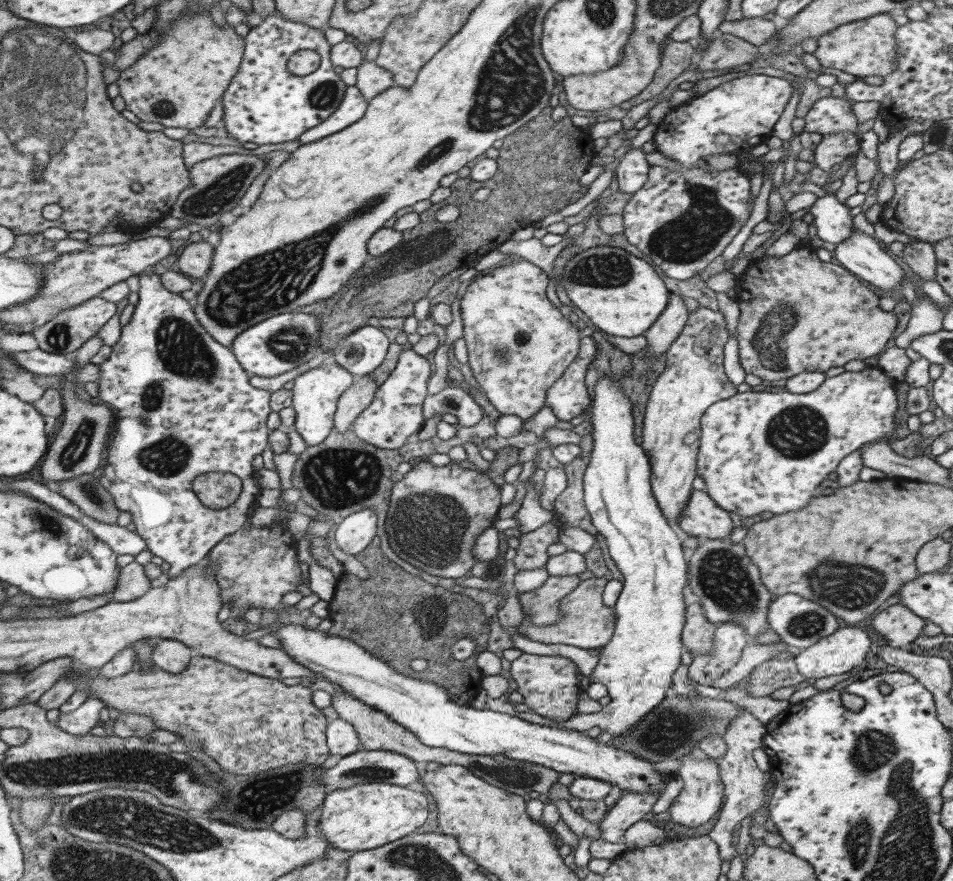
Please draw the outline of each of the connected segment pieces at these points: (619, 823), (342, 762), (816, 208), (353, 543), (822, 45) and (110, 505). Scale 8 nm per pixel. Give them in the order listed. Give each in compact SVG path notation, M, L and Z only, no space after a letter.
M624 791L621 798L609 807L603 820L598 823L600 838L612 843L619 842L626 828L650 812L657 797L658 794L653 791L643 794Z
M363 750L355 751L342 757L331 768L324 769L320 774L320 782L325 790L323 795L339 788L349 788L351 786L365 783L387 783L405 786L412 782L418 782L417 768L413 760L397 752L387 750Z
M834 195L817 197L809 206L808 213L813 216L811 225L815 227L817 237L822 242L839 244L851 235L851 216L843 202L838 202Z
M371 509L350 514L336 524L333 538L337 548L349 555L361 552L376 535L376 522L380 518Z
M887 13L877 14L862 20L843 24L827 34L816 38L817 47L813 55L823 68L836 68L854 77L887 76L896 69L897 24Z
M91 473L82 474L67 480L58 480L52 487L65 500L72 502L83 515L87 515L100 523L116 524L119 514L115 508L113 497L101 487L99 479L93 478Z

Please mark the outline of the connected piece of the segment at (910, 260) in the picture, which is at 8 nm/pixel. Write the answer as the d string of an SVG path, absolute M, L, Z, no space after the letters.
M914 241L904 245L898 255L907 264L907 268L919 276L921 280L934 280L936 260L931 243Z

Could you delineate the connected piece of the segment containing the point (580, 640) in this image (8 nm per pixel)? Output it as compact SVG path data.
M589 578L582 580L569 594L566 594L558 604L558 614L562 614L555 622L548 625L537 626L530 621L527 613L522 618L516 631L529 640L543 642L543 644L569 644L584 649L603 648L611 638L615 616L613 608L603 604L602 592L606 580L603 578Z

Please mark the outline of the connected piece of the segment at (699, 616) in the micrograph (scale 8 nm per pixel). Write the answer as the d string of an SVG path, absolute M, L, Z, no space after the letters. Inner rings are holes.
M699 602L687 604L685 607L685 618L680 641L692 655L706 654L712 650L712 636L715 624L710 623L705 617Z

